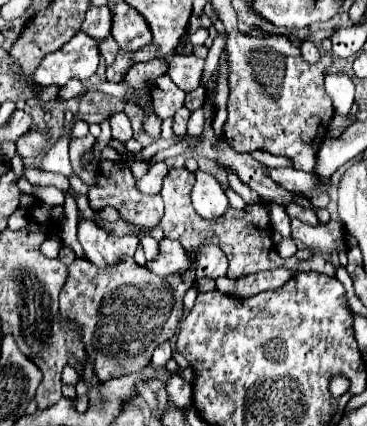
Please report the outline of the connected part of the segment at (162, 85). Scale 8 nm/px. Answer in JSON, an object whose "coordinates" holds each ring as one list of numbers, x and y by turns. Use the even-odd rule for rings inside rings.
{"coordinates":[[169,76,158,77,151,90,156,114,162,119,173,117,184,106,186,92,179,89]]}

